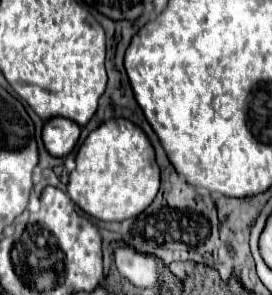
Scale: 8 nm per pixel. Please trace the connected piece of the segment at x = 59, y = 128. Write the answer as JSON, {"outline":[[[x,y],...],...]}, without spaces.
{"outline":[[[53,117],[43,125],[41,139],[49,155],[65,157],[75,147],[79,139],[79,131],[81,131],[79,125],[75,125],[73,121],[67,121],[65,117],[57,117],[57,119]]]}

